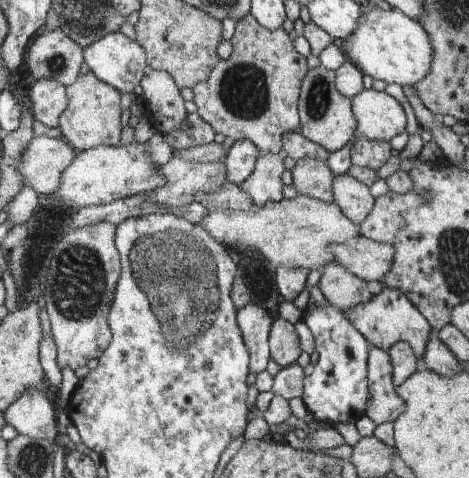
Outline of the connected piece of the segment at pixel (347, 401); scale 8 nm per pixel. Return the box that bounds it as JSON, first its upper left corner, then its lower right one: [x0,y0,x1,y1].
[303,305,370,423]

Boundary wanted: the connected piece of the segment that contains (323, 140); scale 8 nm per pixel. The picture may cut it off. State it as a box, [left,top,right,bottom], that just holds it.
[298,64,358,153]

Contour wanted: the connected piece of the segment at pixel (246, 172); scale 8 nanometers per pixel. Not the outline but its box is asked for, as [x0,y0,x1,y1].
[224,140,261,185]

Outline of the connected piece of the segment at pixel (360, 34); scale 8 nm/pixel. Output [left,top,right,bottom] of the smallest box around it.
[339,7,434,86]

